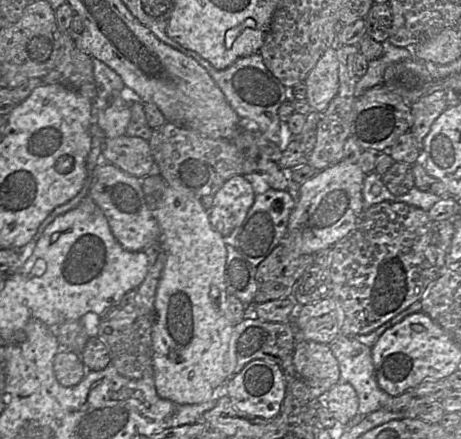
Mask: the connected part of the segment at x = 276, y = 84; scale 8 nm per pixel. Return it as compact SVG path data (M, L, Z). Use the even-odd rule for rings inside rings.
M150 30L165 44L194 58L208 72L239 117L240 128L258 131L267 139L277 144L282 152L286 149L288 143L292 141L292 136L288 132L286 122L282 122L278 115L280 106L287 101L286 87L267 69L259 52L238 58L228 68L218 70L196 52L182 47L173 39L170 41L165 38L163 32L166 31Z

